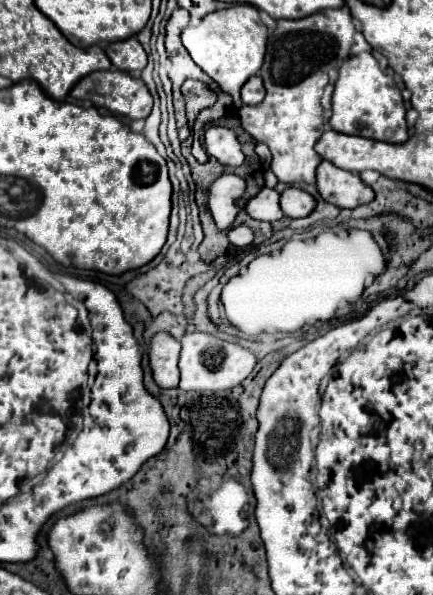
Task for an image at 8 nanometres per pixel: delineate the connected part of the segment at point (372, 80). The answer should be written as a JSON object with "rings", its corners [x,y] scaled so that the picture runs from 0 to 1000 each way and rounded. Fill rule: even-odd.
{"rings":[[[859,89],[813,92],[790,113],[785,129],[771,143],[767,160],[767,197],[762,210],[781,224],[831,227],[887,240],[933,240],[942,237],[938,180],[919,143],[901,126],[891,126]]]}

